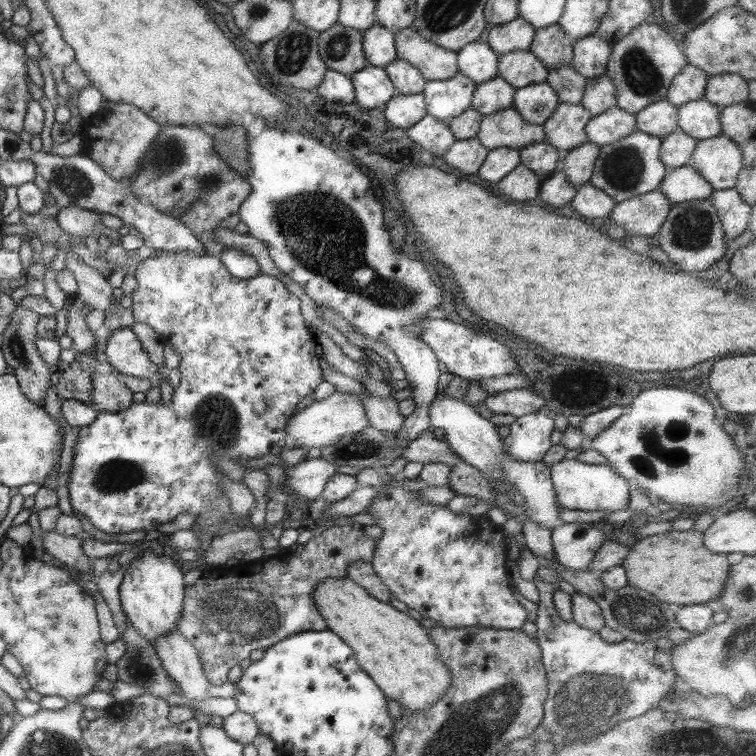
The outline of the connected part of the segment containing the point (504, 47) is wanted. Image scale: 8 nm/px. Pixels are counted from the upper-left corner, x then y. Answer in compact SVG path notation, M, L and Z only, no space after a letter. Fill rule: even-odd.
M518 16L511 22L493 25L488 33L486 44L497 55L514 50L528 50L529 45L533 42L535 30Z

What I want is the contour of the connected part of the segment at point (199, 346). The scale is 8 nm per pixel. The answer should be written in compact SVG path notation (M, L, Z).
M166 250L155 251L155 255L137 262L135 266L135 280L137 288L134 288L131 295L131 306L128 309L131 319L150 326L154 332L155 340L168 344L174 353L179 356L176 371L179 375L178 387L174 389L172 399L169 404L157 407L146 407L140 402L132 402L126 410L122 412L101 412L93 422L87 426L82 426L78 431L73 448L73 460L71 460L71 470L69 470L69 480L67 480L67 492L71 508L82 514L91 522L93 528L97 528L105 534L117 534L131 532L135 530L148 531L149 529L159 529L169 526L170 522L179 514L187 512L193 518L198 517L207 509L217 509L220 517L226 516L229 511L229 502L223 491L219 487L219 477L223 474L213 466L207 455L215 454L223 460L241 458L244 461L253 460L264 454L272 454L274 457L288 446L286 432L287 418L293 415L295 406L299 400L313 392L317 384L323 382L323 373L320 365L320 357L315 354L315 345L309 333L309 326L305 324L300 313L300 300L294 293L289 292L283 283L273 276L259 274L255 278L241 280L229 275L222 266L220 257L210 255L198 255L190 252L171 252Z

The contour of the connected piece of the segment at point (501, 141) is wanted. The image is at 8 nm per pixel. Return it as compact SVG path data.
M509 107L484 115L475 138L477 138L477 141L479 141L488 152L501 147L513 148L513 150L519 152L521 148L527 145L543 141L544 133L541 125L531 125L530 123L524 122L521 116L519 116L519 113L512 107Z

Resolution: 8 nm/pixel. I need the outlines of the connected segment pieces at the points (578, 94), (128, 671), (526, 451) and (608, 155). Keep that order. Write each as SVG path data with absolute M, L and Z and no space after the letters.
M561 66L548 70L544 82L555 91L558 101L581 105L586 79L572 66Z
M128 621L123 624L123 634L120 636L125 652L115 663L117 680L141 687L154 698L163 699L172 694L174 684L163 670L154 646L141 638L141 634Z
M537 411L535 414L527 414L509 425L509 433L502 439L502 449L508 458L518 462L539 462L547 450L549 450L549 435L554 430L553 417L545 411Z
M635 131L612 144L599 147L593 175L588 183L607 194L615 204L657 190L667 171L659 161L661 141L649 134Z

